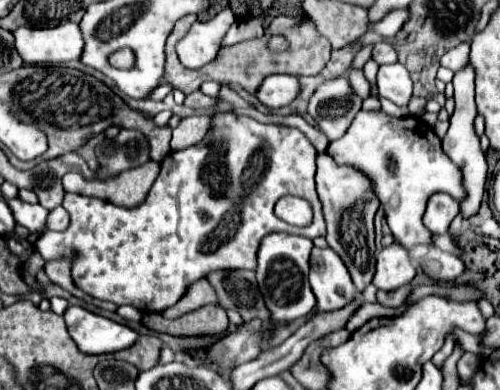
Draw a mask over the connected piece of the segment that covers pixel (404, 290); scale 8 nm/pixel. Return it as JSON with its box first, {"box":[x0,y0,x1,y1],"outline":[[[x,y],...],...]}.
{"box":[377,286,411,306],"outline":[[[401,286],[401,288],[397,288],[397,290],[389,290],[389,292],[385,292],[385,290],[379,290],[377,292],[377,300],[379,300],[379,304],[383,304],[383,306],[399,306],[399,304],[403,304],[405,300],[407,300],[407,296],[411,294],[411,286]]]}

